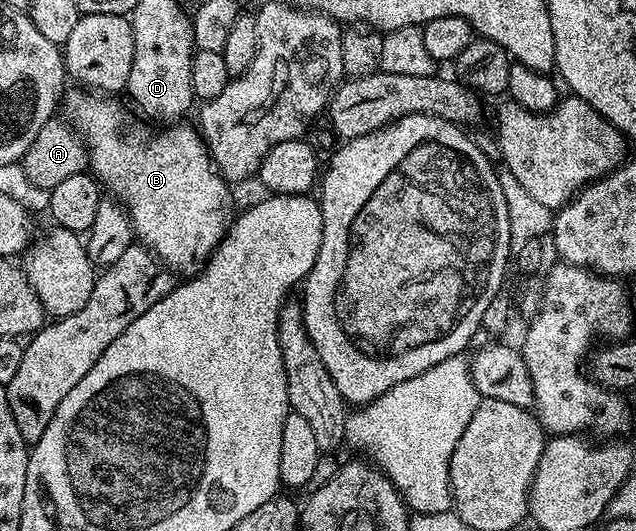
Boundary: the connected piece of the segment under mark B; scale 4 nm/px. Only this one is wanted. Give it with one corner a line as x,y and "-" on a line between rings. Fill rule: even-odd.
69,89
63,95
64,118
85,143
85,150
89,152
88,170
128,213
136,242
152,251
174,276
198,275
213,256
213,251
225,240
235,218
230,184
217,172
217,166
209,158
200,130
193,125
188,127
185,121
177,121
166,126
169,128
165,135
121,135
125,127
125,111
113,100
116,98
88,89
73,90
77,91

